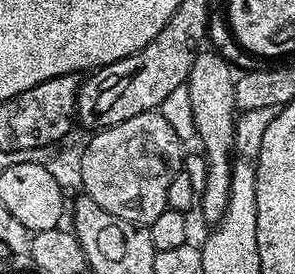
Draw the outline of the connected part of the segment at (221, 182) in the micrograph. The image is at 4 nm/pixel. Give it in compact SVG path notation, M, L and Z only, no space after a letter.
M198 52L192 64L186 85L191 97L192 115L195 119L200 152L207 165L207 181L199 195L201 217L208 223L223 219L227 211L227 199L231 195L231 171L235 160L233 136L237 126L239 110L235 103L235 72L217 53Z

